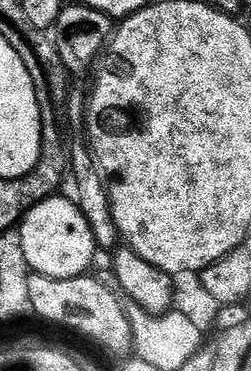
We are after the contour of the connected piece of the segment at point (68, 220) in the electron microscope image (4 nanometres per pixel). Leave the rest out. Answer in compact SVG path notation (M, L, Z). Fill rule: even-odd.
M55 194L50 199L43 200L28 209L18 225L17 233L19 232L19 248L23 251L23 260L31 267L31 272L40 276L64 280L65 278L84 275L90 269L87 267L95 260L97 245L93 230L85 218L85 214L79 209L78 203L74 199L62 200L60 196Z

